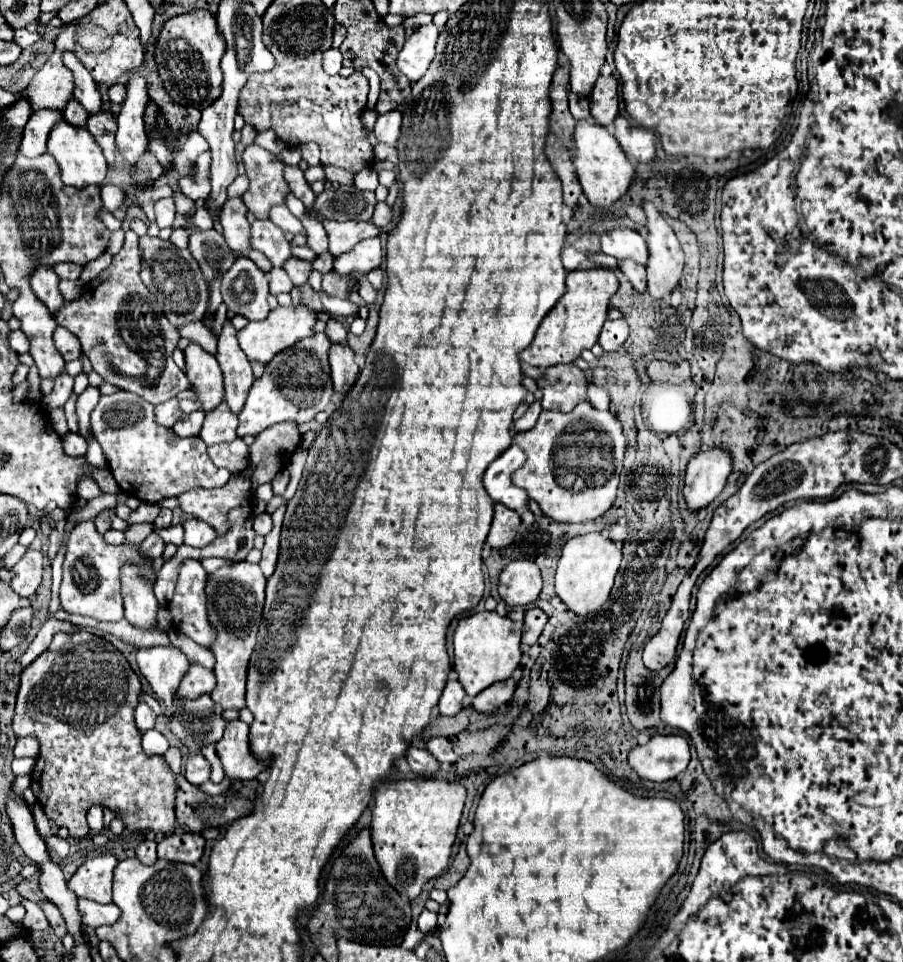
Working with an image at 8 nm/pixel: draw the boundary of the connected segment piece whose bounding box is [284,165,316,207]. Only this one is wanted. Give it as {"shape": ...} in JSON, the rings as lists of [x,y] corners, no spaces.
{"shape":[[[284,165],[284,179],[286,179],[290,191],[292,191],[306,207],[310,207],[310,203],[314,203],[316,195],[314,195],[314,191],[310,189],[310,183],[304,179],[304,173],[302,173],[300,167]]]}

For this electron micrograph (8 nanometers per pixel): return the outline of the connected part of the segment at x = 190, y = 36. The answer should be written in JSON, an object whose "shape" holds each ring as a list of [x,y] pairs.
{"shape":[[[196,9],[168,19],[154,45],[154,59],[164,89],[172,101],[178,105],[196,107],[200,111],[214,103],[214,99],[220,97],[220,59],[224,51],[226,43],[222,41],[216,17],[210,11]]]}

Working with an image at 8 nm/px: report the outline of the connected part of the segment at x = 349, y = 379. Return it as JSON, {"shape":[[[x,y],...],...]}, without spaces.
{"shape":[[[334,343],[330,347],[330,367],[332,367],[332,381],[336,393],[348,393],[354,381],[358,379],[360,367],[354,363],[354,353],[348,343]]]}

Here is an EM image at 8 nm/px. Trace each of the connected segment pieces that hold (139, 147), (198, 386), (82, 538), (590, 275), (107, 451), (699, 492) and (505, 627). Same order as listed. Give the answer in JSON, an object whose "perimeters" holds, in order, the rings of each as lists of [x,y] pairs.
{"perimeters":[[[[130,73],[126,83],[126,99],[122,103],[120,113],[116,115],[118,131],[116,131],[116,145],[122,157],[132,163],[140,159],[140,155],[148,147],[148,135],[144,125],[144,111],[148,103],[148,83],[142,75]]],[[[192,343],[186,347],[186,377],[196,399],[202,403],[202,411],[214,411],[224,399],[222,371],[214,355],[206,353],[200,345]]],[[[82,521],[74,527],[68,539],[68,553],[64,559],[64,575],[60,585],[60,603],[68,613],[88,615],[98,621],[118,621],[124,617],[122,595],[120,595],[120,567],[126,559],[132,559],[140,565],[142,575],[154,581],[154,573],[150,563],[142,559],[136,551],[136,545],[142,543],[154,531],[154,523],[138,523],[126,529],[126,543],[124,545],[108,545],[104,537],[96,531],[94,521]]],[[[610,269],[572,271],[566,275],[566,293],[554,309],[542,319],[532,343],[520,353],[520,361],[546,369],[560,363],[572,363],[584,349],[592,349],[606,321],[610,297],[618,291],[618,279]]],[[[130,391],[100,397],[92,411],[92,431],[120,491],[146,503],[178,497],[196,487],[224,487],[232,475],[228,469],[220,469],[210,461],[206,443],[202,443],[200,437],[178,439],[172,429],[154,423],[154,405],[138,399],[138,395]]],[[[704,449],[696,453],[686,469],[682,495],[688,509],[700,511],[708,507],[724,489],[732,473],[732,457],[722,449]]],[[[476,611],[458,621],[454,631],[454,671],[470,697],[476,697],[482,689],[496,681],[512,677],[520,663],[520,633],[522,623],[508,617],[500,617],[496,611]]]]}

